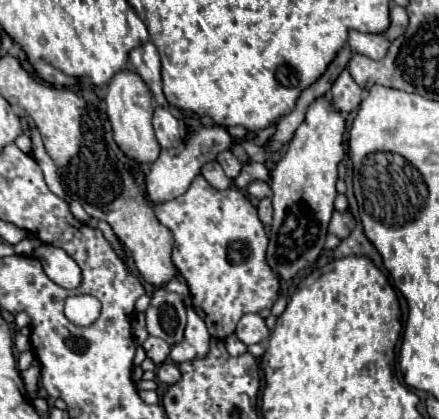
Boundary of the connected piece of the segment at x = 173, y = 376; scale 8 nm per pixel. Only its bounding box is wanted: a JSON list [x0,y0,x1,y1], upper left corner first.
[156,361,180,385]

